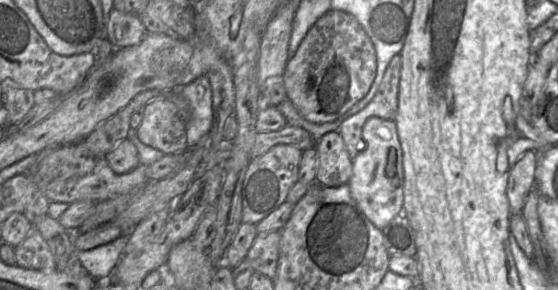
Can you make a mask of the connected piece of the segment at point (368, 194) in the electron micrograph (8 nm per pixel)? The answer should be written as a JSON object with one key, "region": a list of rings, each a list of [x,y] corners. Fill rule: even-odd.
{"region":[[[379,117],[369,118],[362,129],[363,151],[352,160],[352,175],[347,183],[351,195],[367,218],[383,230],[389,222],[403,212],[404,172],[402,149],[396,124]]]}

